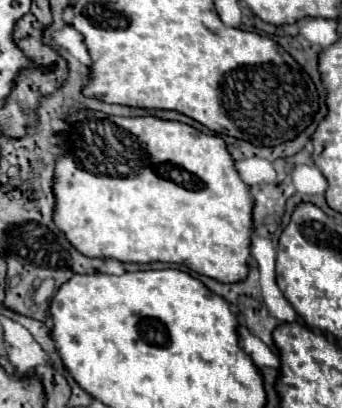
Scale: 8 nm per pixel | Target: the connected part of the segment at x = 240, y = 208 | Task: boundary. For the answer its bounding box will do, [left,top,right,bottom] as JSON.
[55,111,253,283]

